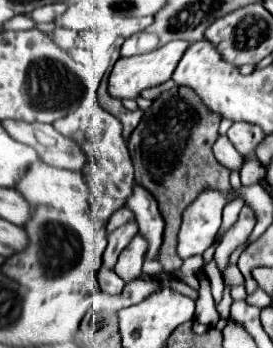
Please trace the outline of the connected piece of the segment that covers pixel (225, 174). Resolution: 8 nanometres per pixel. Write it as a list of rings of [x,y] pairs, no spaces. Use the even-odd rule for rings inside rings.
[[[175,86],[153,102],[131,134],[129,152],[135,166],[135,182],[155,196],[161,216],[165,216],[165,242],[161,244],[161,252],[157,252],[157,262],[165,272],[175,272],[183,264],[175,254],[181,212],[199,196],[203,188],[231,188],[229,168],[219,164],[211,152],[211,146],[219,136],[219,122],[221,118],[209,112],[191,88]]]

